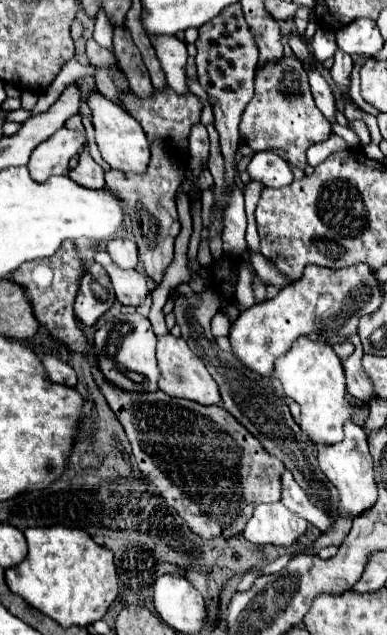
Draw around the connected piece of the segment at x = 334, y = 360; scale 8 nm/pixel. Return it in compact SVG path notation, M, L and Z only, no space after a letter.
M307 337L297 339L291 349L277 359L275 373L285 389L285 395L291 397L301 407L299 427L313 445L333 445L343 439L343 425L351 419L353 409L359 401L349 401L345 395L345 373L341 359L333 349L319 341L309 341Z

